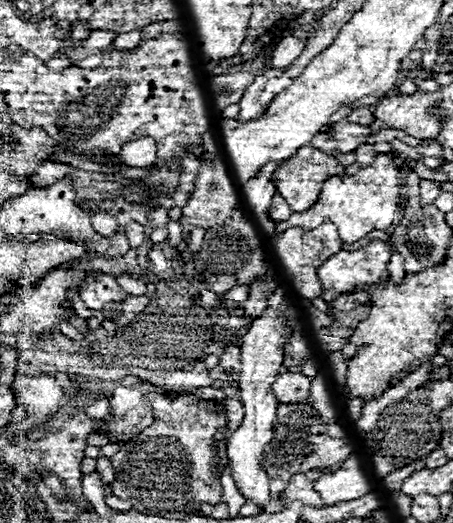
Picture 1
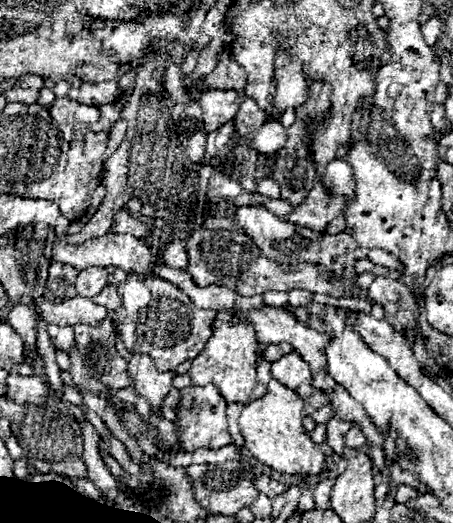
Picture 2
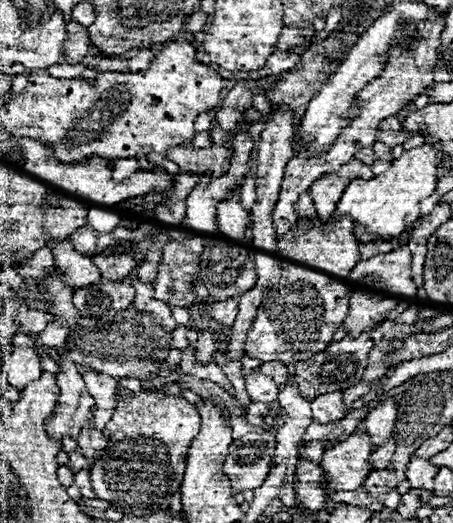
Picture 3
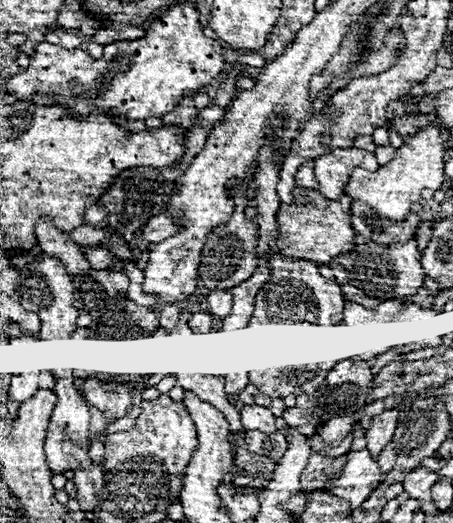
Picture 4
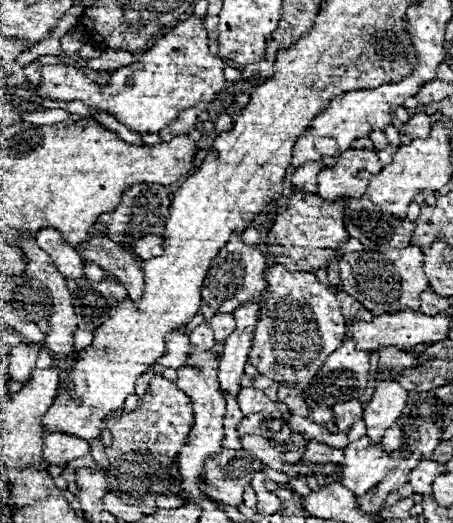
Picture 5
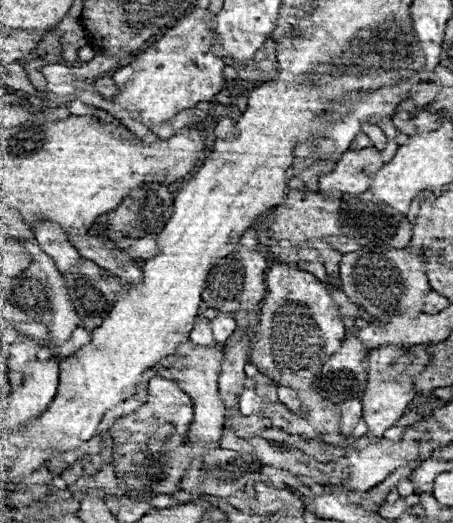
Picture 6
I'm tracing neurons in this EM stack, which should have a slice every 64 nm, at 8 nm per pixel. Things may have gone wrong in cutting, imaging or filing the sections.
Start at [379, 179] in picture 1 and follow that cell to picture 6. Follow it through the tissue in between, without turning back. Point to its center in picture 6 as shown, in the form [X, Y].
[429, 159]

